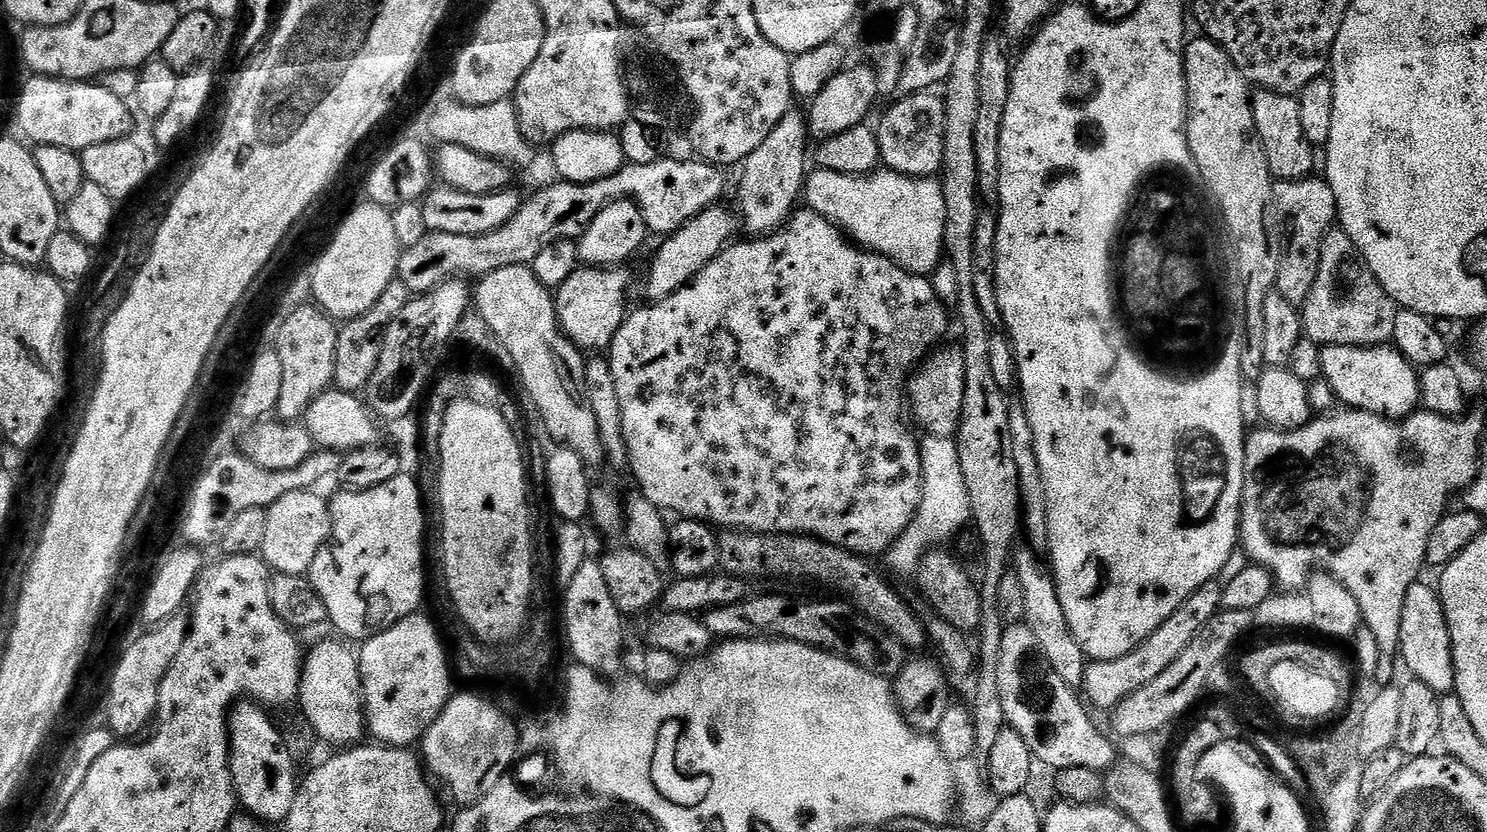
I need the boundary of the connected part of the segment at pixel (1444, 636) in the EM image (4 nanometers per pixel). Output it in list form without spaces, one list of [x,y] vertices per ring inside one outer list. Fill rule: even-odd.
[[[1409,583],[1402,602],[1402,626],[1398,656],[1404,659],[1411,675],[1426,682],[1430,690],[1438,694],[1448,694],[1456,687],[1456,671],[1452,661],[1452,639],[1448,629],[1448,619],[1439,591],[1428,584]]]

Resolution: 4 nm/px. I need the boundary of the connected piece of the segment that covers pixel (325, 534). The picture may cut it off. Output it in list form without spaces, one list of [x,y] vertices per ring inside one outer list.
[[[294,490],[294,494],[285,494],[267,508],[266,534],[262,537],[259,555],[273,573],[307,576],[318,550],[329,543],[332,534],[332,510],[329,501],[323,500],[318,493],[316,490]]]

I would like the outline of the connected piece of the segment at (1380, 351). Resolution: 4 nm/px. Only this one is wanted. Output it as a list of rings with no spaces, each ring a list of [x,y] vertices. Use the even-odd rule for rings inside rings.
[[[1387,343],[1371,346],[1323,345],[1320,350],[1320,376],[1328,380],[1335,392],[1335,399],[1349,408],[1363,408],[1381,414],[1404,414],[1420,404],[1417,369],[1395,346]]]

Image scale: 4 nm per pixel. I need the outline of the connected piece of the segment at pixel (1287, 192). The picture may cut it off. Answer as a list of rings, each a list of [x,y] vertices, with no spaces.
[[[1319,174],[1305,176],[1302,180],[1282,180],[1272,189],[1271,207],[1284,223],[1284,244],[1280,248],[1274,291],[1282,294],[1286,302],[1302,306],[1314,286],[1314,278],[1318,278],[1324,235],[1337,219],[1334,190],[1330,190],[1327,179]]]

